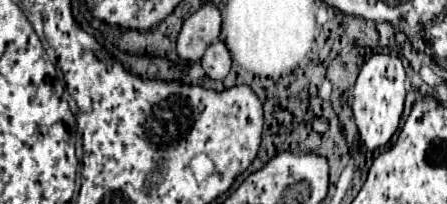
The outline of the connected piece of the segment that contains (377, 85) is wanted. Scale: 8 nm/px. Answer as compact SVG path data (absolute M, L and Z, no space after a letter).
M375 54L363 64L363 68L357 76L355 88L353 88L353 96L355 96L353 116L355 116L357 128L359 128L361 140L369 150L385 146L391 140L391 136L397 132L399 120L401 120L401 114L403 114L405 94L407 94L407 90L405 90L405 70L403 70L403 64L397 56Z

